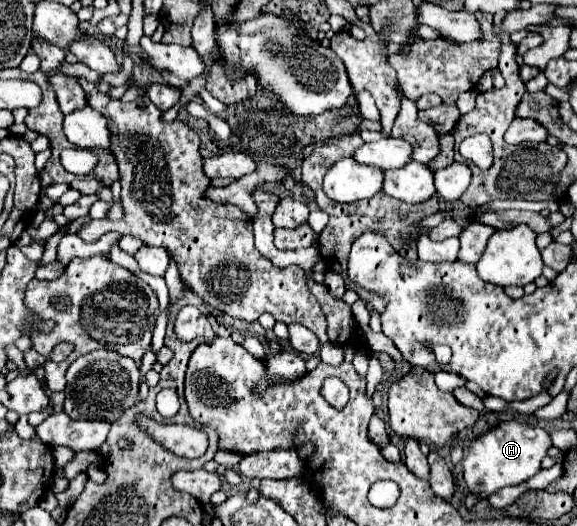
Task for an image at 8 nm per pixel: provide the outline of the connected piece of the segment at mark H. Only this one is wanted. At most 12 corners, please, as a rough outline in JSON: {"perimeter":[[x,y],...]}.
{"perimeter":[[504,421],[462,459],[470,493],[520,485],[542,471],[550,433]]}

